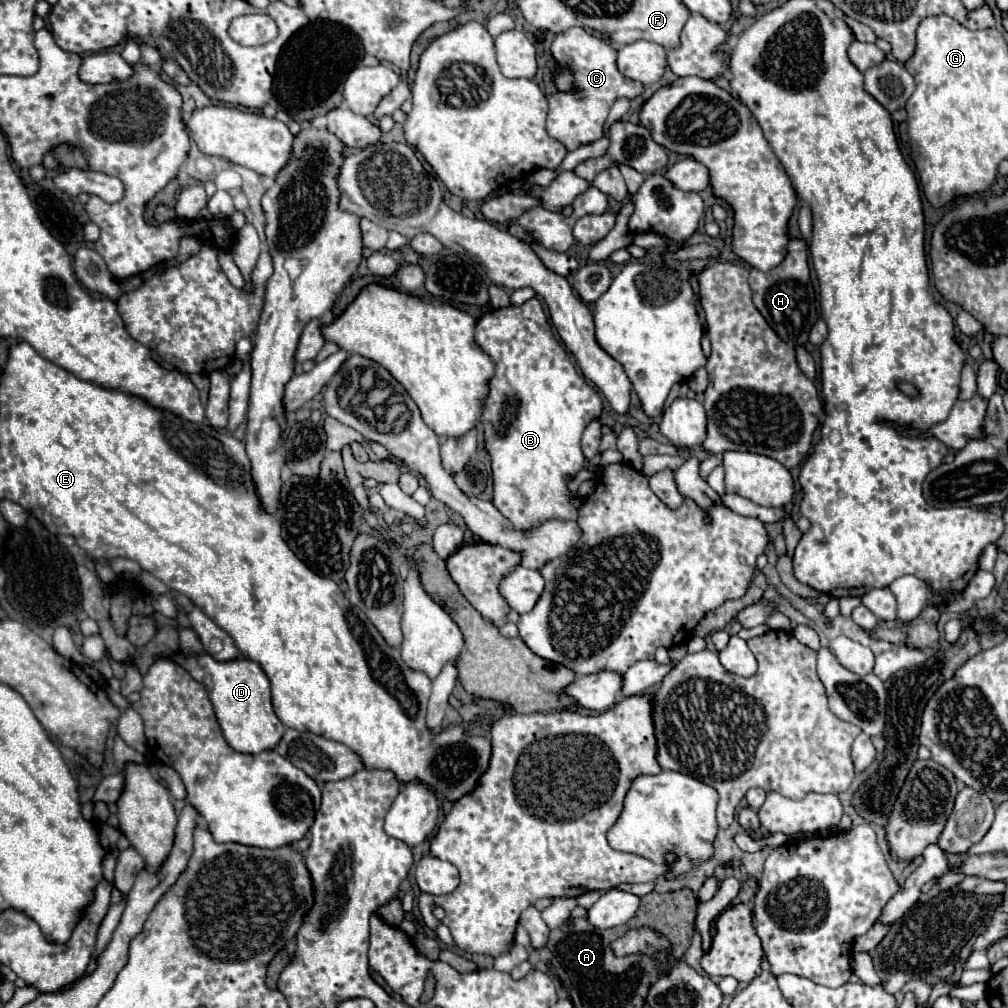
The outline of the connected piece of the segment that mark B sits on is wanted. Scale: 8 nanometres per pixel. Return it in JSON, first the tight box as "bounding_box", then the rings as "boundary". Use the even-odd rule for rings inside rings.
{"bounding_box":[476,299,602,531],"boundary":[[[530,299],[526,301],[524,305],[516,307],[516,305],[510,305],[510,307],[504,307],[504,309],[496,309],[496,311],[490,311],[486,313],[478,325],[476,325],[476,343],[480,345],[480,349],[492,359],[492,363],[496,365],[496,371],[494,371],[494,377],[490,379],[488,383],[488,395],[482,399],[482,417],[480,417],[480,425],[484,429],[484,441],[488,441],[488,455],[492,459],[492,481],[494,481],[494,491],[492,491],[492,503],[494,507],[514,525],[514,529],[518,531],[528,531],[528,529],[534,529],[534,527],[540,527],[544,521],[550,521],[550,519],[560,519],[560,521],[572,521],[578,517],[578,509],[582,505],[582,501],[578,497],[574,497],[568,489],[568,481],[574,479],[574,475],[584,467],[586,463],[586,457],[580,449],[580,437],[582,437],[582,431],[584,427],[590,423],[590,419],[598,417],[600,411],[602,411],[602,399],[598,395],[598,391],[594,387],[588,385],[588,381],[576,371],[574,363],[570,361],[570,357],[566,355],[566,349],[554,339],[552,335],[552,329],[548,325],[548,319],[544,315],[544,309],[542,309],[542,303],[538,299]]]}

